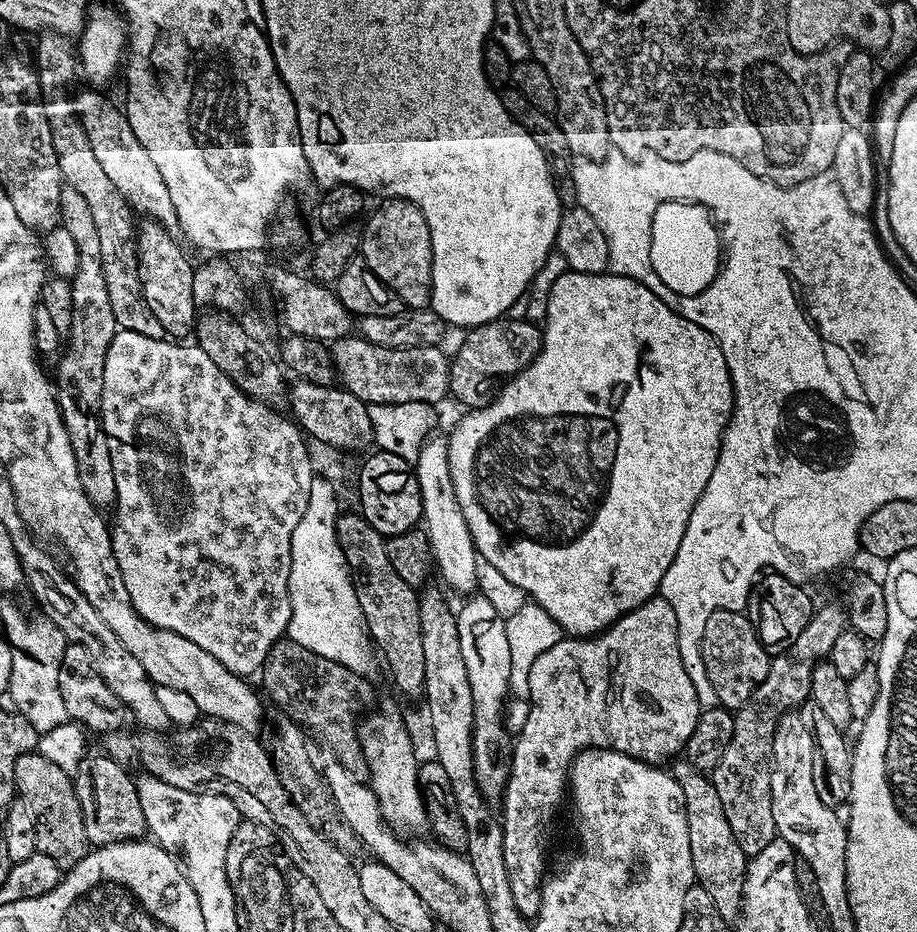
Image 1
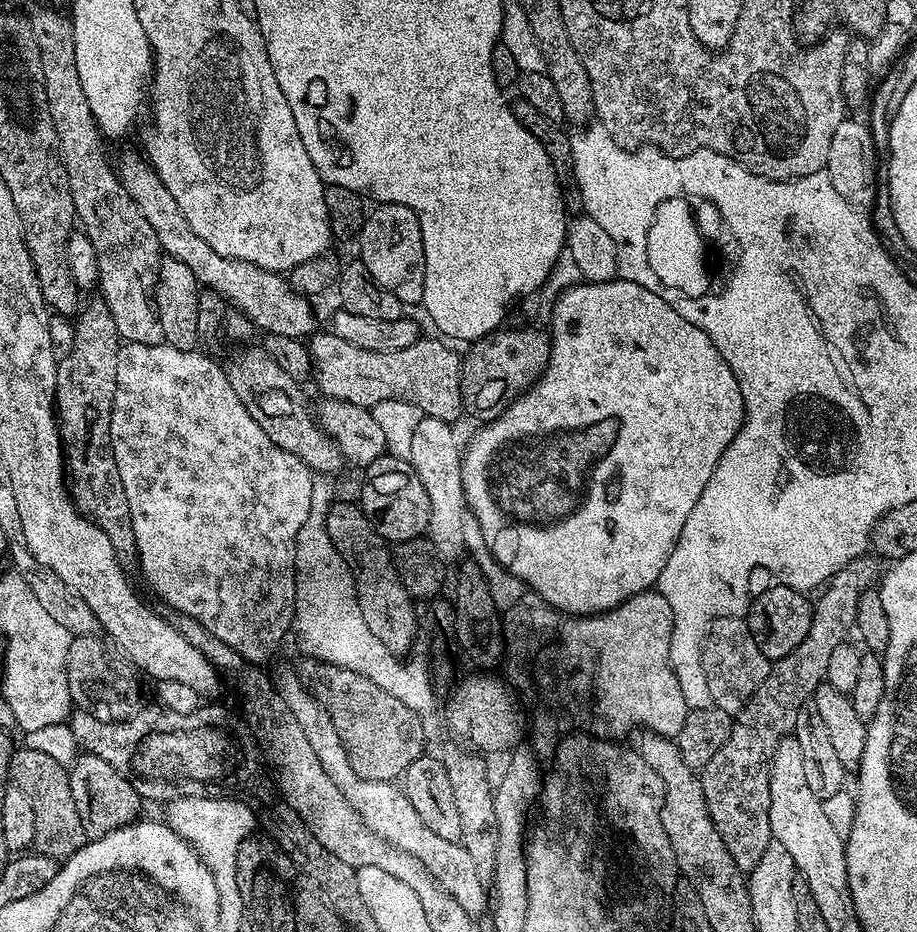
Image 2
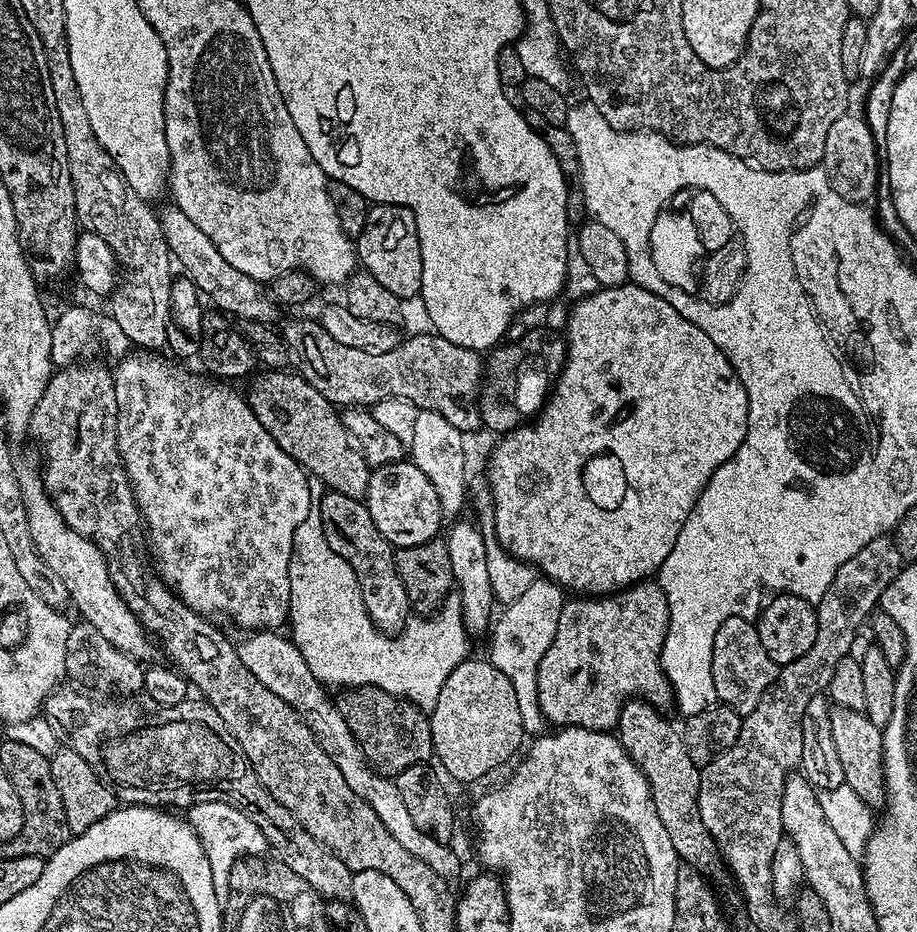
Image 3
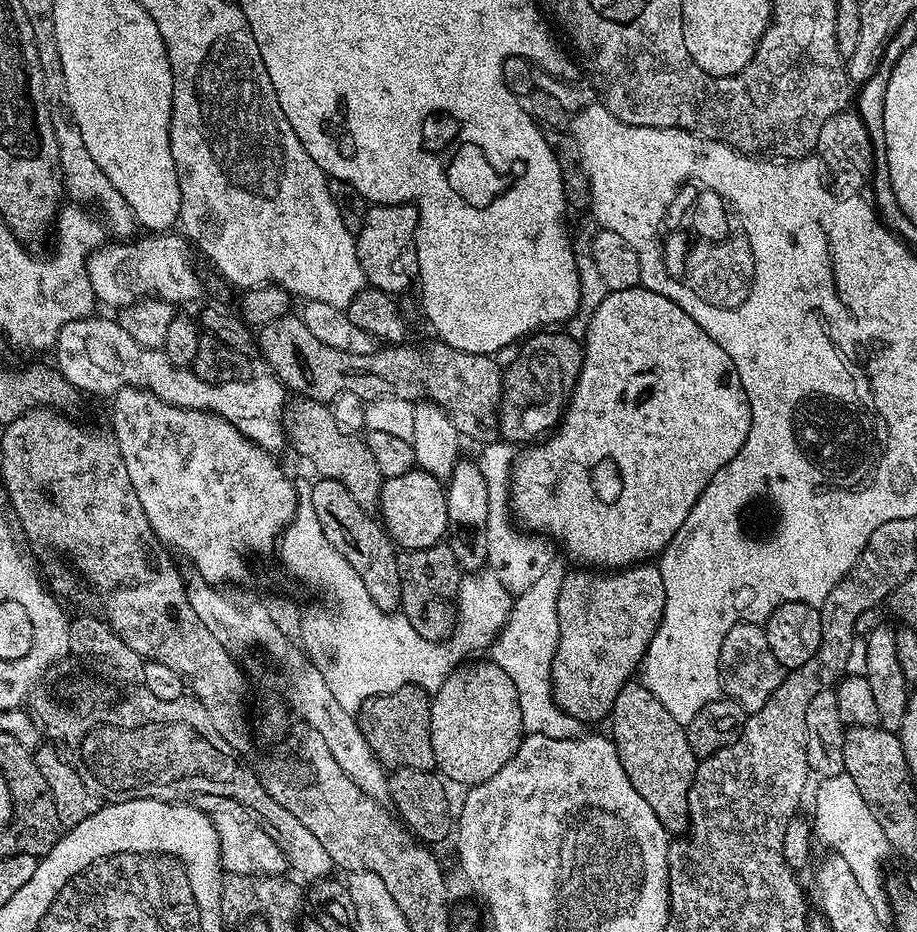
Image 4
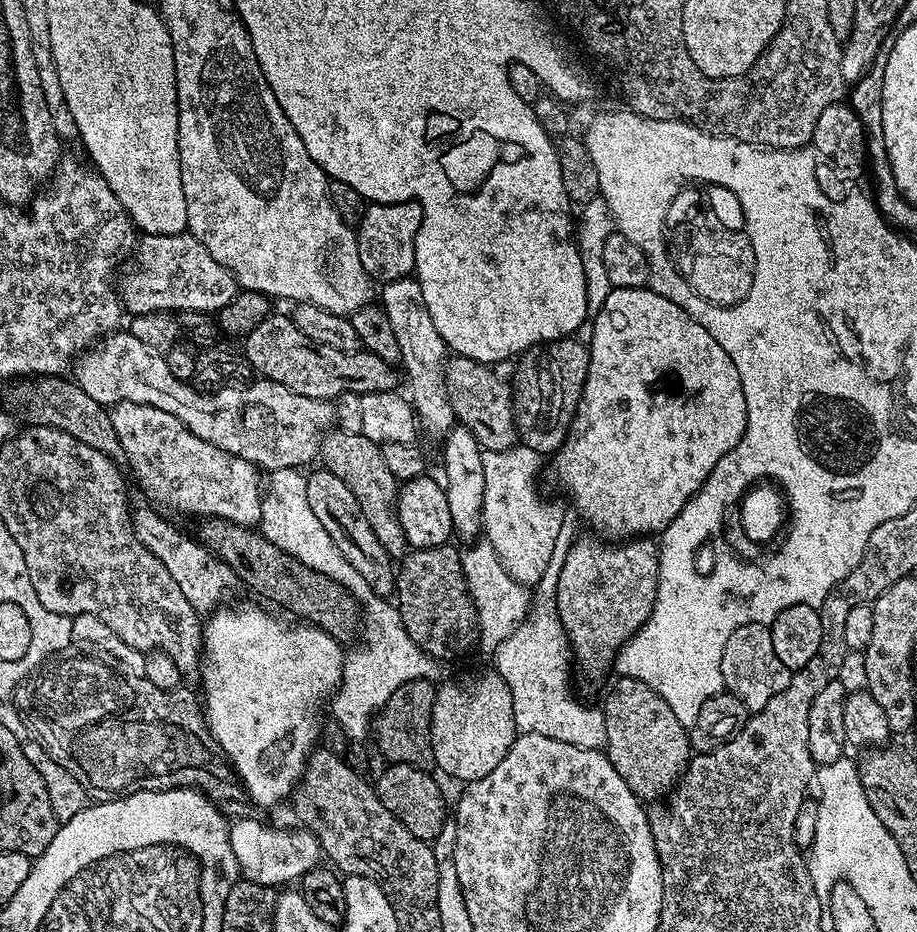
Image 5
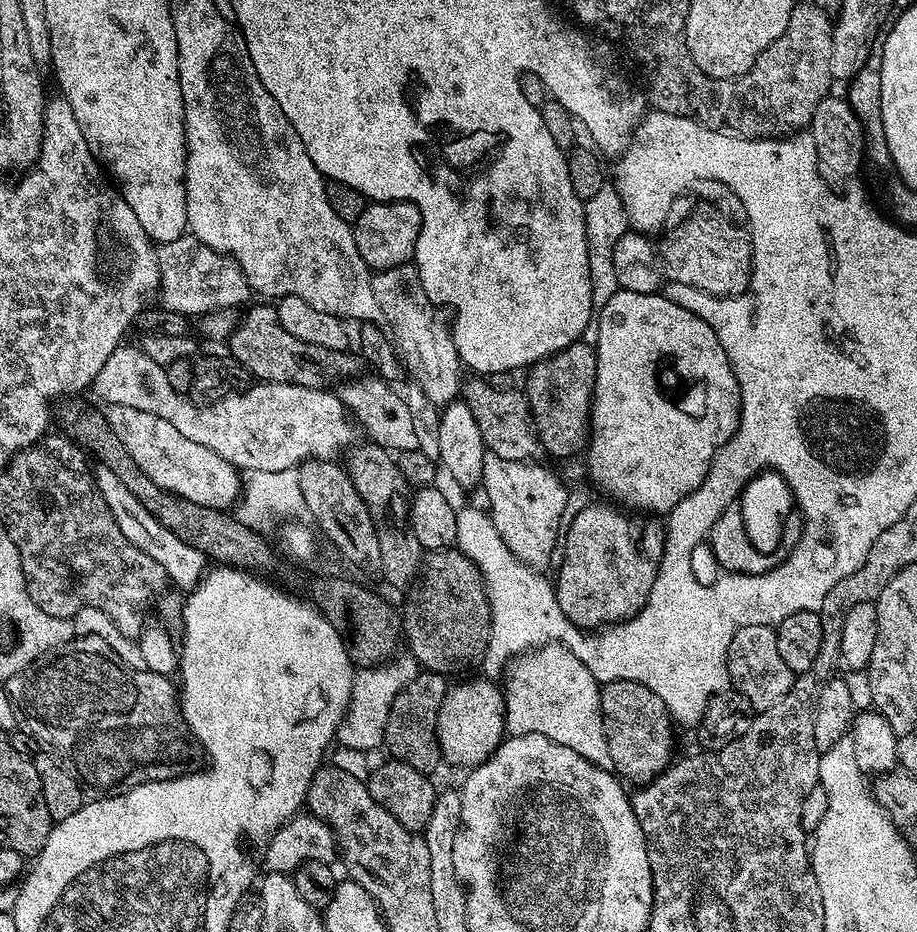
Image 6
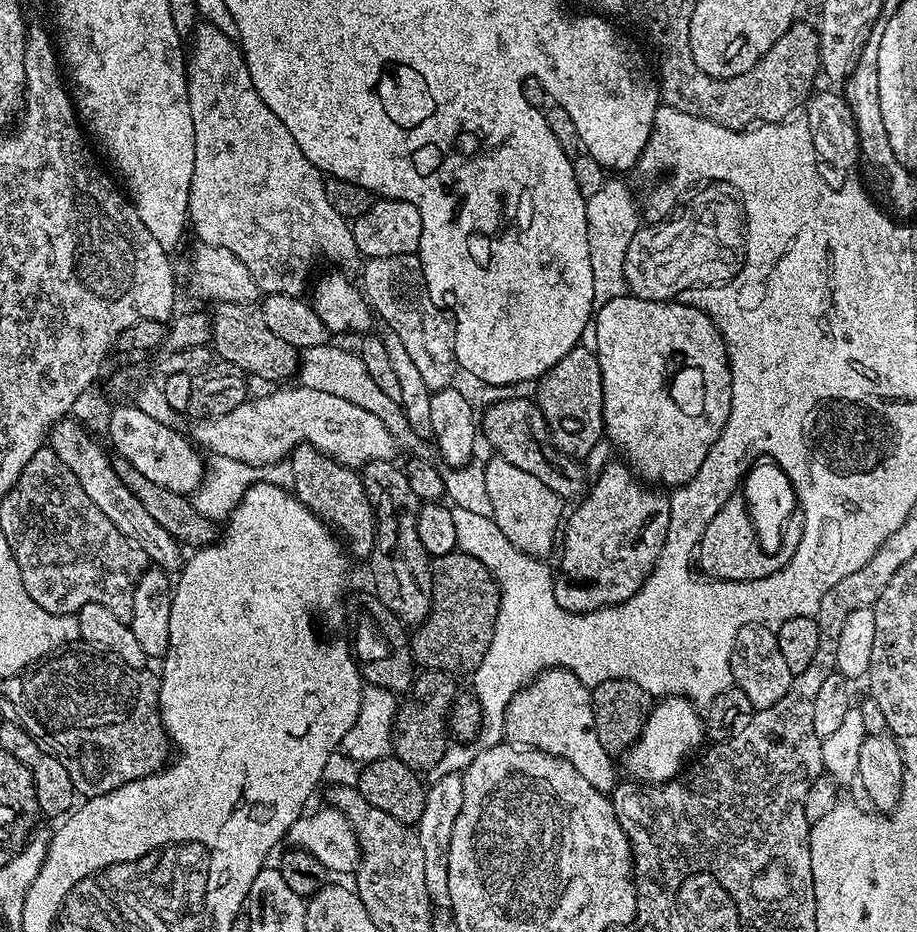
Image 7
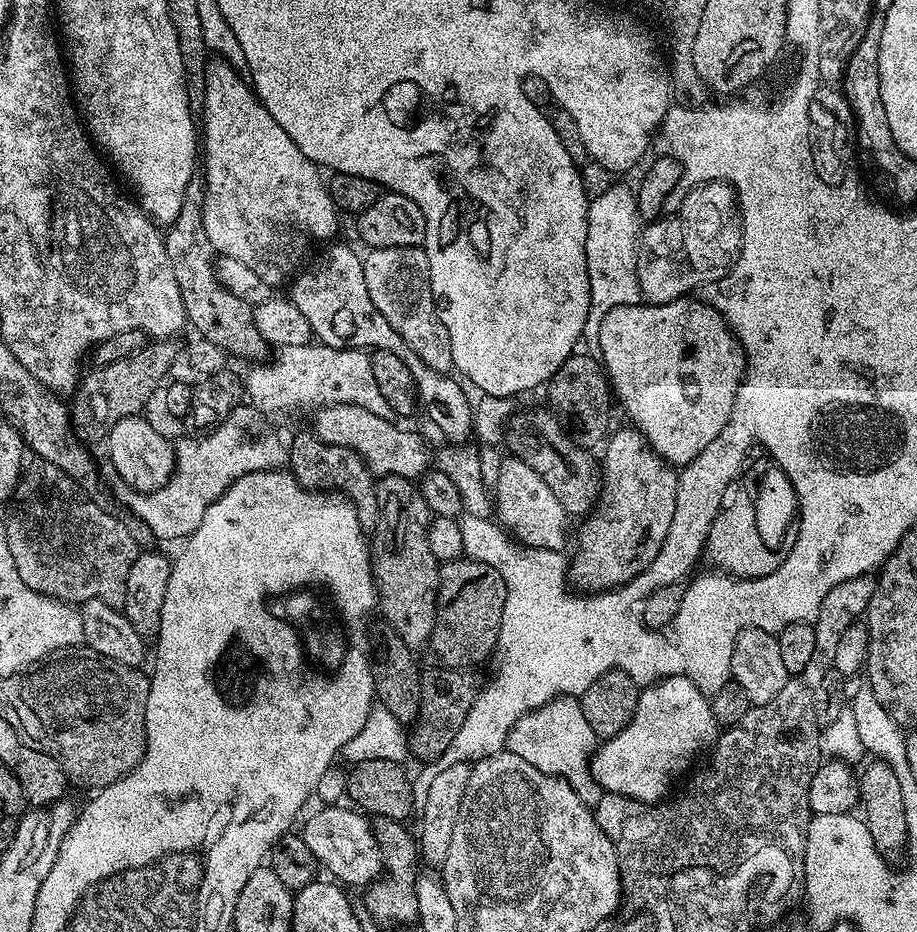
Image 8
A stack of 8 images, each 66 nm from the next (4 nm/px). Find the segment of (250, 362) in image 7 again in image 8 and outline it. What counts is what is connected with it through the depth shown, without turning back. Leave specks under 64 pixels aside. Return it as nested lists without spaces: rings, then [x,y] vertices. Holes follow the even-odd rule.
[[[192,179],[186,186],[184,205],[178,210],[178,218],[167,225],[163,233],[164,249],[170,258],[170,270],[178,282],[184,309],[188,315],[187,323],[196,327],[195,335],[202,340],[214,342],[229,357],[237,356],[248,362],[264,362],[269,359],[270,345],[258,332],[252,313],[253,305],[242,302],[226,286],[220,284],[214,267],[214,253],[210,238],[206,238],[206,226],[202,222],[201,204],[204,203],[204,186],[199,179]]]

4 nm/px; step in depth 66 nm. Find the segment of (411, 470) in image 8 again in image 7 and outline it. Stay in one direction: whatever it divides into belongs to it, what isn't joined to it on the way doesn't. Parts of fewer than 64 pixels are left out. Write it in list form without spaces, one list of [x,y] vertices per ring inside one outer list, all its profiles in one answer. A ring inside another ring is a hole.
[[[280,386],[277,392],[272,392],[269,396],[260,396],[257,400],[248,398],[244,403],[238,407],[230,410],[229,413],[222,414],[221,416],[214,417],[212,419],[197,419],[192,425],[192,432],[190,436],[193,441],[201,449],[209,448],[208,452],[212,454],[224,455],[226,458],[237,459],[238,462],[248,463],[252,465],[265,465],[274,464],[283,461],[290,453],[295,450],[299,444],[309,444],[314,446],[318,450],[322,450],[330,458],[334,458],[339,464],[346,464],[349,468],[355,468],[357,470],[363,469],[364,465],[369,464],[372,460],[391,460],[395,461],[396,451],[398,451],[398,445],[390,434],[390,430],[386,430],[386,426],[382,422],[382,418],[377,418],[374,414],[370,414],[370,410],[362,410],[362,406],[354,406],[354,402],[346,402],[346,398],[337,398],[334,394],[326,394],[323,390],[310,390],[303,386],[295,386],[296,388],[284,388],[288,386]]]

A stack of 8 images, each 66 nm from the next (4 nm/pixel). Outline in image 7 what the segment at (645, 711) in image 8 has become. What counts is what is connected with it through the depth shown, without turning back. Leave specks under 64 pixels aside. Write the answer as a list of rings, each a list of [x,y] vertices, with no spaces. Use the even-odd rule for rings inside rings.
[[[665,696],[653,703],[643,732],[628,747],[628,751],[623,753],[624,768],[632,775],[629,777],[633,781],[643,782],[645,785],[664,784],[680,775],[690,757],[701,747],[700,739],[704,740],[705,736],[705,721],[697,705],[683,696]]]

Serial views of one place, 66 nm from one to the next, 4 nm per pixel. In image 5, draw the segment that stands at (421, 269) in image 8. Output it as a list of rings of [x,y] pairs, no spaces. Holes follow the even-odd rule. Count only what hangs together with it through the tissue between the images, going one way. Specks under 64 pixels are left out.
[[[415,275],[389,280],[381,288],[384,289],[381,292],[379,289],[378,303],[384,309],[386,318],[390,318],[394,338],[398,338],[399,363],[404,364],[405,370],[408,371],[408,388],[412,391],[410,403],[416,409],[419,427],[423,431],[425,428],[432,436],[443,438],[457,423],[448,401],[444,377],[444,366],[450,359],[450,349],[444,345],[442,334],[438,334],[434,318],[430,318],[426,298],[422,298],[422,286],[417,282]]]

